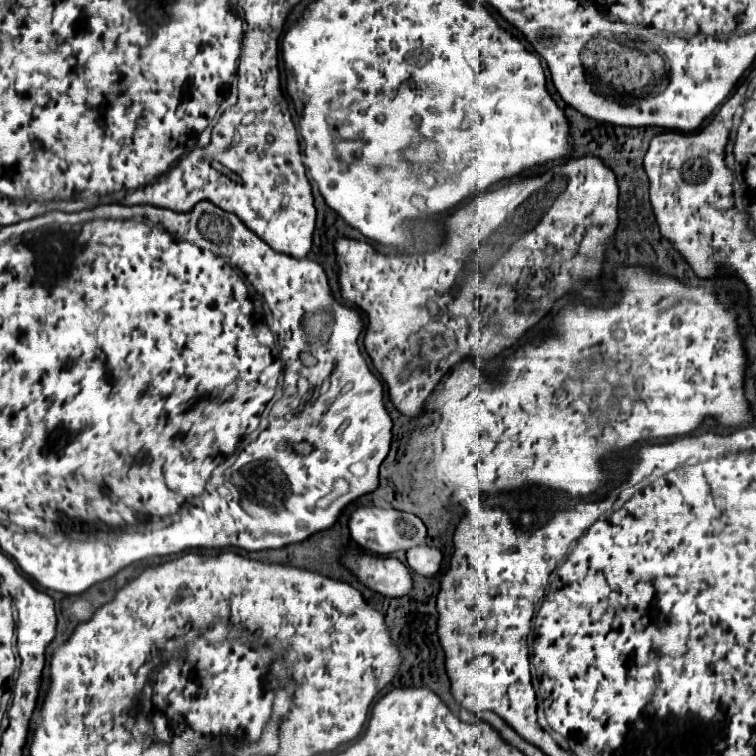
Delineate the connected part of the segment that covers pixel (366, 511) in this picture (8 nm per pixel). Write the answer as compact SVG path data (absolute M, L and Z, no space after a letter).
M360 506L354 512L350 512L348 518L348 530L352 540L372 552L372 554L380 554L380 556L390 556L398 550L408 550L412 546L424 544L426 540L426 526L422 524L422 520L414 514L408 512L400 512L394 508L374 508L374 506Z

